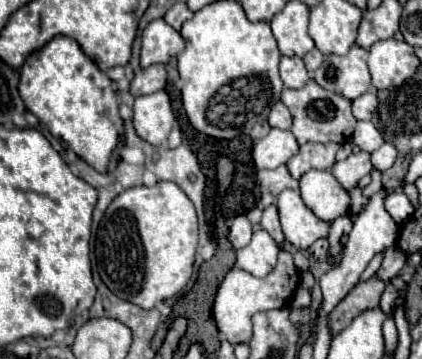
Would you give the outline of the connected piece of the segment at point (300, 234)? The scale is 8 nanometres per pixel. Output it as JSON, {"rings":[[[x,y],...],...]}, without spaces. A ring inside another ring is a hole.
{"rings":[[[283,190],[277,196],[279,218],[283,226],[285,240],[299,250],[307,250],[315,240],[327,238],[331,222],[317,218],[301,200],[299,192]]]}

